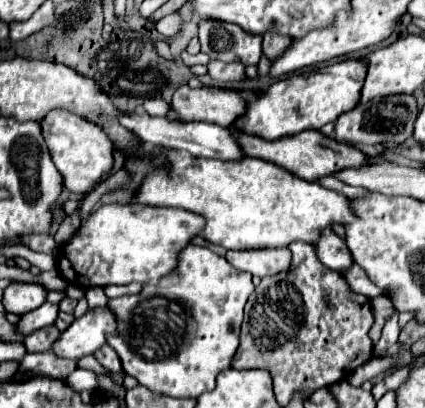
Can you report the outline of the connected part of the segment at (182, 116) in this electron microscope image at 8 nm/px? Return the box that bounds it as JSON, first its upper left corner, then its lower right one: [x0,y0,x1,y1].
[171,85,247,127]

